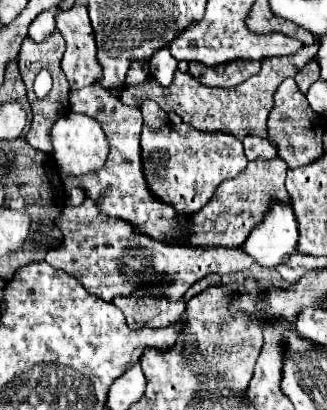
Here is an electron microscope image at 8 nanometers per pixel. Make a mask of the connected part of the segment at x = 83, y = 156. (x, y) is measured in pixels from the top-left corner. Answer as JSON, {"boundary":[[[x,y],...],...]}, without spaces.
{"boundary":[[[67,113],[67,115],[63,115],[53,125],[51,139],[53,139],[53,155],[55,155],[57,163],[59,163],[61,177],[85,175],[89,171],[97,171],[97,169],[101,169],[101,165],[107,159],[107,141],[105,141],[103,129],[89,115],[81,115],[81,113]]]}

